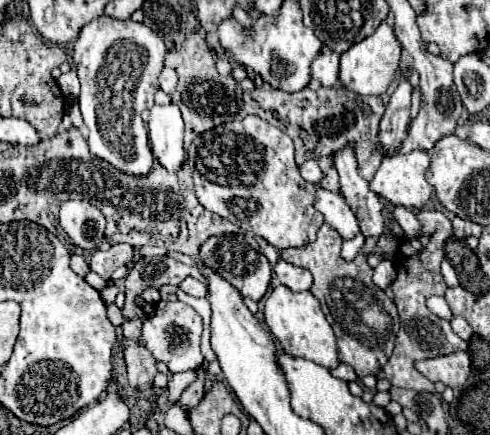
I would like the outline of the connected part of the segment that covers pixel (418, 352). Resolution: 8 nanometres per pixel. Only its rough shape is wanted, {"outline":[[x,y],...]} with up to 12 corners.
{"outline":[[418,210],[422,236],[404,240],[390,290],[402,328],[382,376],[436,392],[414,362],[466,350],[448,320],[426,308],[450,220]]}

